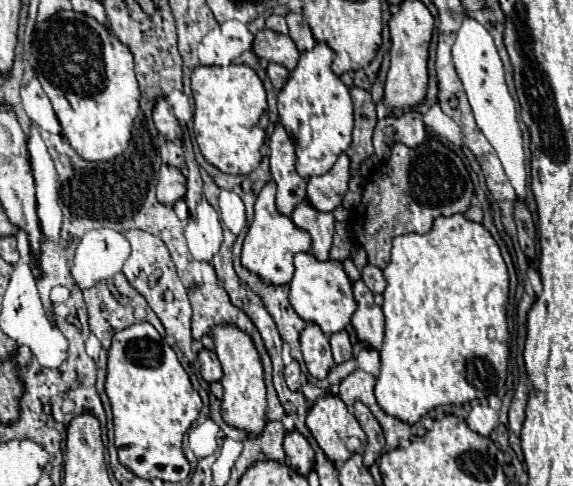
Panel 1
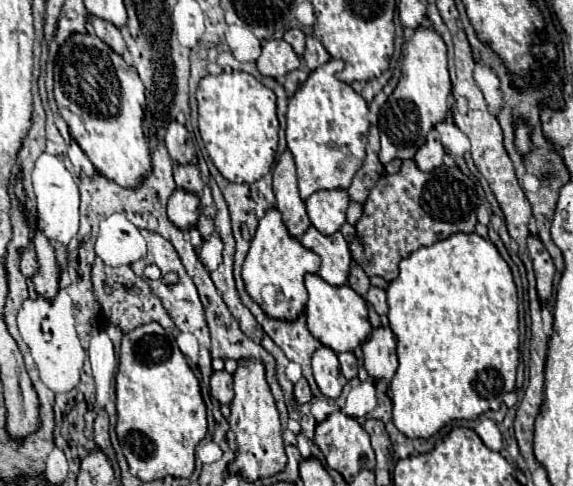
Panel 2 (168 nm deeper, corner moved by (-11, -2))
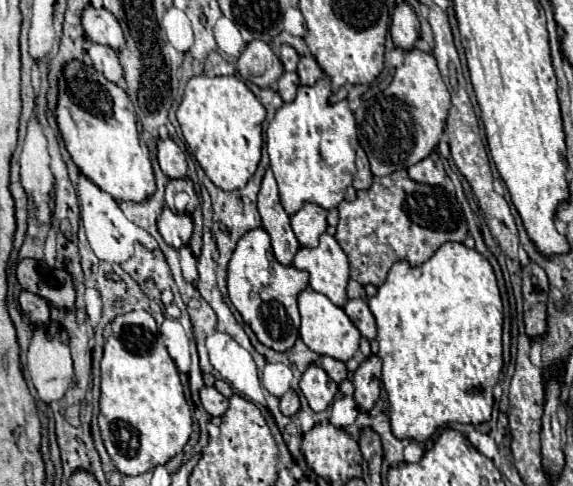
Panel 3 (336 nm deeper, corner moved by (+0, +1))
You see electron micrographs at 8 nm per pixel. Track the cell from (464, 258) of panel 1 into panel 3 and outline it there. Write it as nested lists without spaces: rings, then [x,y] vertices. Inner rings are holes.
[[[448,241],[422,265],[394,263],[384,285],[368,299],[378,325],[382,383],[388,393],[388,417],[398,439],[426,441],[444,423],[482,423],[490,419],[492,389],[502,371],[502,299],[492,265],[476,249]]]

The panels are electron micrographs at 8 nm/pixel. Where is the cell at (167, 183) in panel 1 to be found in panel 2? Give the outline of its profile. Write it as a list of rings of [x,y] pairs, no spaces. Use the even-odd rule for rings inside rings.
[[[175,190],[167,204],[167,216],[179,230],[193,228],[199,218],[199,198],[195,198],[195,194],[183,194],[183,190]]]

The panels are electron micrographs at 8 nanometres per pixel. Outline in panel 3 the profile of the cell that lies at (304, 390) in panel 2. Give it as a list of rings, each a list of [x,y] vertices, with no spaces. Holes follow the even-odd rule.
[[[292,389],[286,391],[286,393],[280,397],[280,411],[282,411],[284,415],[294,415],[294,413],[298,413],[298,409],[300,409],[298,395],[296,395]]]

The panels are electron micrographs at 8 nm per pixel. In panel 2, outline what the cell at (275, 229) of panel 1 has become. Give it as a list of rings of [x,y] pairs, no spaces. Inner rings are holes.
[[[273,208],[273,210],[267,210],[267,214],[259,220],[255,238],[251,240],[251,248],[243,262],[241,278],[245,282],[247,294],[251,296],[253,302],[261,306],[267,318],[295,322],[299,314],[303,314],[307,304],[307,290],[303,280],[307,274],[315,274],[319,270],[319,264],[321,262],[317,254],[313,254],[311,250],[305,250],[299,240],[287,234],[281,214]]]

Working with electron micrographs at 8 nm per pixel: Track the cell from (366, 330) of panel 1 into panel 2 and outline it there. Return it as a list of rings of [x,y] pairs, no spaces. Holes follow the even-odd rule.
[[[389,328],[373,330],[371,338],[363,344],[365,370],[375,382],[391,382],[397,370],[397,354],[395,354],[395,336]]]

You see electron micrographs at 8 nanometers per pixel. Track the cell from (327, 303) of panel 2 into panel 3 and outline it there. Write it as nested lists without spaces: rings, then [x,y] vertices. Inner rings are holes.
[[[306,287],[298,295],[298,307],[300,307],[300,315],[302,315],[300,337],[312,351],[316,351],[320,355],[330,355],[340,361],[348,361],[358,351],[358,345],[362,339],[360,331],[356,331],[356,325],[352,323],[352,319],[348,319],[344,309],[334,305],[326,295],[320,295],[318,291],[312,291],[310,287]]]

